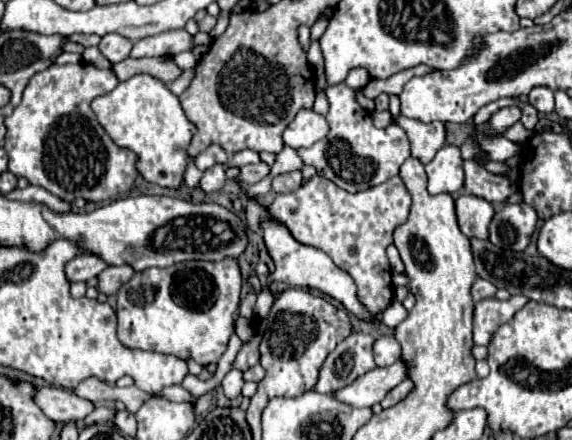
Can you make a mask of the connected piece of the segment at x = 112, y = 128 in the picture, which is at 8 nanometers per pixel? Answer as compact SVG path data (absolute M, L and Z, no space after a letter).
M135 74L119 82L109 94L95 98L91 108L113 142L137 154L137 170L145 180L163 188L177 188L181 184L189 162L187 148L197 128L193 128L193 122L185 116L179 96L175 96L161 80L151 74Z

